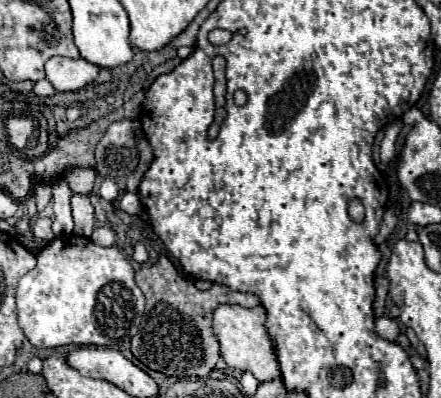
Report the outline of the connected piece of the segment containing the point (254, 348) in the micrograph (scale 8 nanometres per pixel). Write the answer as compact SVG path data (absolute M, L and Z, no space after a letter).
M230 304L218 306L214 310L214 322L212 322L212 330L220 342L220 352L224 362L240 372L246 370L252 372L260 382L268 382L280 376L278 356L274 356L274 344L266 332L264 322L266 322L266 310L262 306L242 308Z

